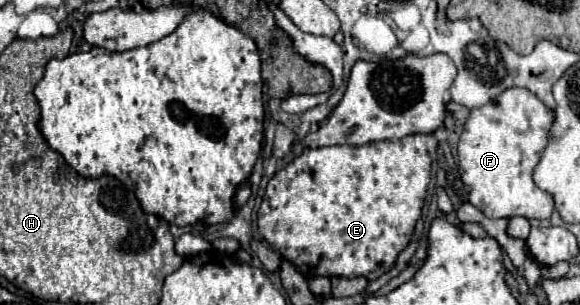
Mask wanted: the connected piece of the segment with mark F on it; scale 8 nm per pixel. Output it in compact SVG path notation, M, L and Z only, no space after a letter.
M510 87L490 99L486 105L472 109L458 141L458 167L462 183L468 185L468 201L478 207L486 217L510 219L522 215L526 219L550 219L554 211L554 197L534 185L532 171L548 145L552 123L554 113L534 93L520 87Z

